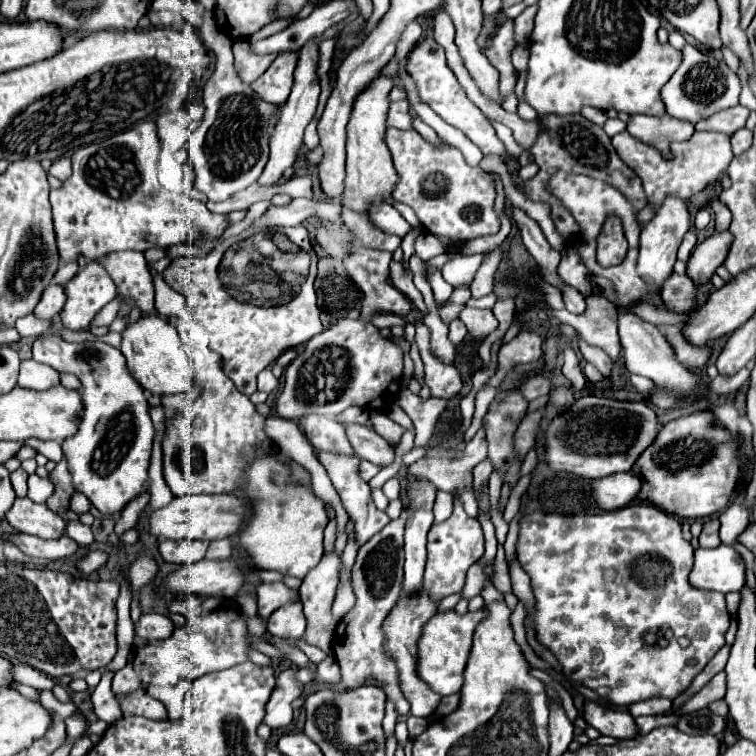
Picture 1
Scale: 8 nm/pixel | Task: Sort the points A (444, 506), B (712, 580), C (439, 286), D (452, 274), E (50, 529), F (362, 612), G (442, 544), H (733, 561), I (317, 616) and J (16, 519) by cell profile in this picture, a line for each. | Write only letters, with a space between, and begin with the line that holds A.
A
B H
C
D
E J
F
G
I

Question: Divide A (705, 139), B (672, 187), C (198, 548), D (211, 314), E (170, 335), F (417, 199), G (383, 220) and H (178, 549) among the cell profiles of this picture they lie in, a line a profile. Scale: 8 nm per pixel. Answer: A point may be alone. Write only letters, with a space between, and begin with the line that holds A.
A B
C H
D
E
F
G

